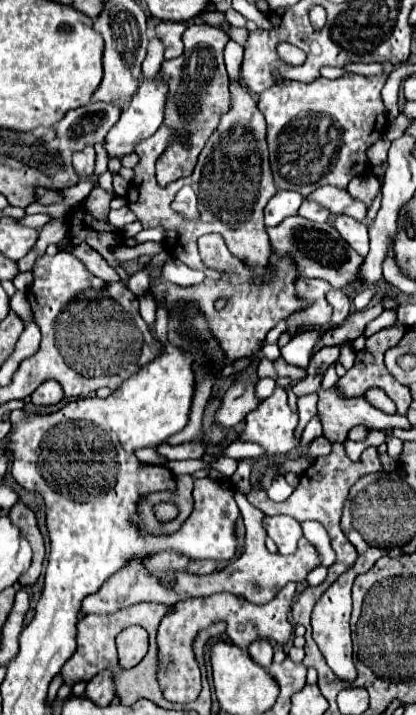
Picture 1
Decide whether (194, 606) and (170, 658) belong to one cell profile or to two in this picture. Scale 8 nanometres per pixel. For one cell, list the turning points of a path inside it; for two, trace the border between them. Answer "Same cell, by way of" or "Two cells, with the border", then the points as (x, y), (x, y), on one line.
Same cell, by way of (176, 627)

